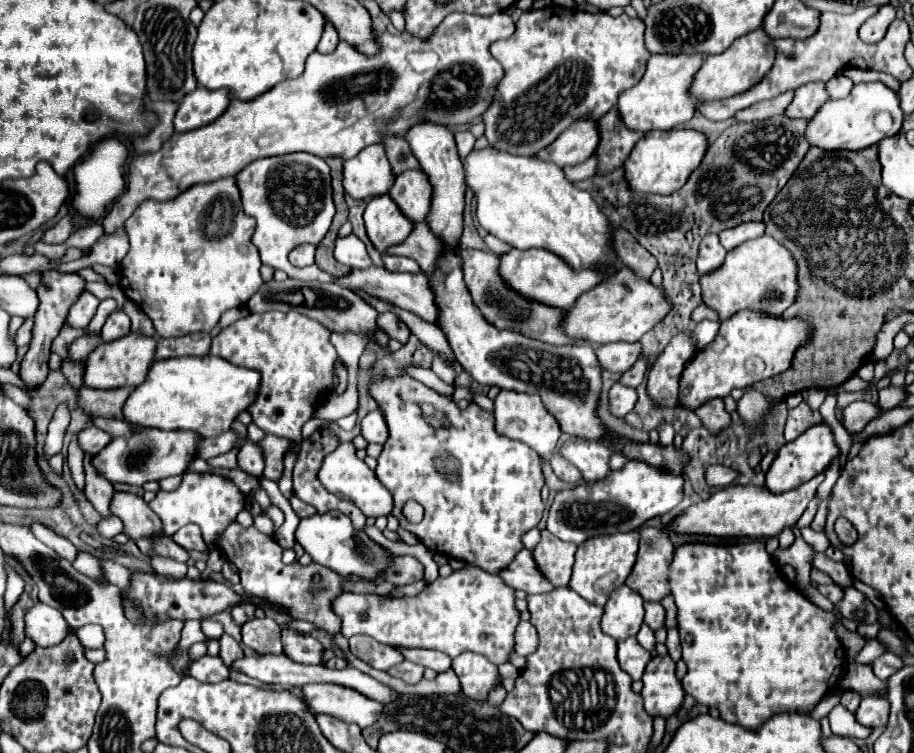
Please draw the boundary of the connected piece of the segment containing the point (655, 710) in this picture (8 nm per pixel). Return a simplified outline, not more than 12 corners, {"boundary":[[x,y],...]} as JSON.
{"boundary":[[668,654],[652,656],[642,682],[644,708],[668,718],[684,690]]}

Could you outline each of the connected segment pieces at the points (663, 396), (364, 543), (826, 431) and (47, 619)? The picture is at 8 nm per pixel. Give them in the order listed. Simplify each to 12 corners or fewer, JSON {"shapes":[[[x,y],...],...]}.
{"shapes":[[[684,332],[654,362],[646,392],[658,408],[676,408],[676,382],[696,352]],[[336,510],[302,518],[314,562],[378,580],[390,552]],[[808,428],[766,474],[776,494],[822,474],[840,454],[832,428]],[[40,602],[26,612],[26,638],[56,646],[68,624],[60,612]]]}

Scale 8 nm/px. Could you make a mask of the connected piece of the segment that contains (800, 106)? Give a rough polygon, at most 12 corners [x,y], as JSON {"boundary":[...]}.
{"boundary":[[824,82],[796,90],[786,116],[812,118],[828,100]]}

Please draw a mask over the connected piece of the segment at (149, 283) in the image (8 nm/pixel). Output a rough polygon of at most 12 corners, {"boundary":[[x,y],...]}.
{"boundary":[[236,180],[144,200],[122,290],[160,338],[260,288]]}

